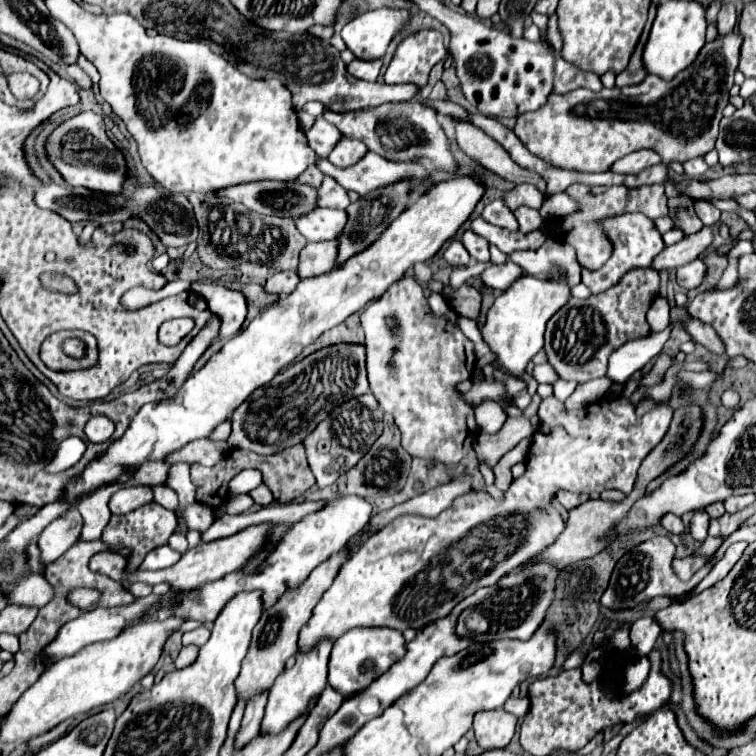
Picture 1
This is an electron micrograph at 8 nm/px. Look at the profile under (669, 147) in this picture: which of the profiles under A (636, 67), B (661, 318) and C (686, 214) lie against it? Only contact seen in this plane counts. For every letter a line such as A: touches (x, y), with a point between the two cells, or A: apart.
A: touches (631, 85)
B: apart
C: apart

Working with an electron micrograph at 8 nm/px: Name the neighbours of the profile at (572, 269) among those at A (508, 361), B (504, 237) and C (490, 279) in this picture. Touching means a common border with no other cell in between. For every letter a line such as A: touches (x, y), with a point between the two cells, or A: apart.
A: touches (540, 276)
B: touches (529, 250)
C: touches (518, 264)

